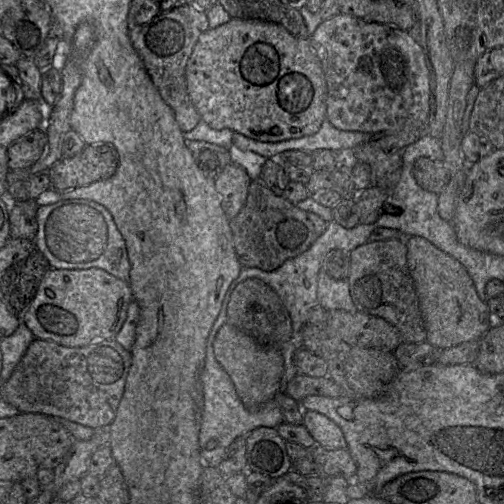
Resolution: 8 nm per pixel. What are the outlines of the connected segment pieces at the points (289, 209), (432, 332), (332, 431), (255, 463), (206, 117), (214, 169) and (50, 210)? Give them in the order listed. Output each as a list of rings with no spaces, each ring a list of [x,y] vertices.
[[[255,179],[248,187],[246,203],[230,220],[233,242],[242,267],[273,271],[286,260],[305,252],[327,228],[318,215],[299,209],[282,196],[275,195],[264,183]]]
[[[420,236],[406,237],[406,247],[407,247],[407,266],[408,266],[410,276],[414,283],[416,293],[417,293],[417,297],[418,297],[418,301],[419,301],[419,308],[420,308],[421,316],[424,321],[424,326],[425,326],[425,330],[426,330],[426,341],[429,344],[442,350],[442,349],[457,346],[464,342],[468,342],[468,341],[472,341],[472,340],[480,340],[484,336],[484,334],[491,327],[493,327],[493,325],[501,324],[501,323],[499,323],[499,321],[495,321],[493,319],[493,317],[490,313],[488,304],[487,304],[487,300],[483,300],[478,296],[471,277],[469,276],[465,267],[459,261],[457,261],[452,256],[446,254],[445,252],[443,252],[442,250],[437,248],[435,245],[433,245],[431,242],[429,242],[428,240],[426,240],[425,238],[420,237]]]
[[[304,410],[303,425],[317,442],[326,449],[345,449],[347,447],[344,435],[332,420],[323,414]]]
[[[260,426],[250,431],[246,435],[247,471],[276,479],[293,469],[285,442],[274,427]]]
[[[231,19],[202,33],[186,65],[186,84],[201,120],[214,130],[229,129],[259,142],[280,142],[315,134],[326,120],[327,84],[309,40],[296,38],[280,24]]]
[[[186,141],[198,168],[211,179],[217,178],[222,170],[232,163],[228,149],[205,141]]]
[[[60,199],[40,205],[37,211],[38,232],[34,239],[37,250],[58,269],[98,267],[129,282],[131,264],[126,242],[110,211],[90,199]]]

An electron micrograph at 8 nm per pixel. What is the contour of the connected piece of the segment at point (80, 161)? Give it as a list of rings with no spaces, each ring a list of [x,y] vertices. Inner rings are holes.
[[[109,143],[87,145],[73,157],[62,157],[47,171],[52,188],[64,191],[104,180],[116,172],[119,155]]]

